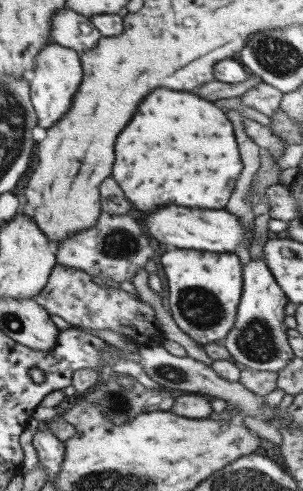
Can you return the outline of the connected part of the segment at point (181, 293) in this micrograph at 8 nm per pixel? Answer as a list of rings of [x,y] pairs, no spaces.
[[[175,249],[165,252],[161,257],[161,263],[168,279],[168,307],[176,325],[202,346],[222,341],[234,327],[242,295],[243,266],[240,264],[240,258],[234,252]]]

